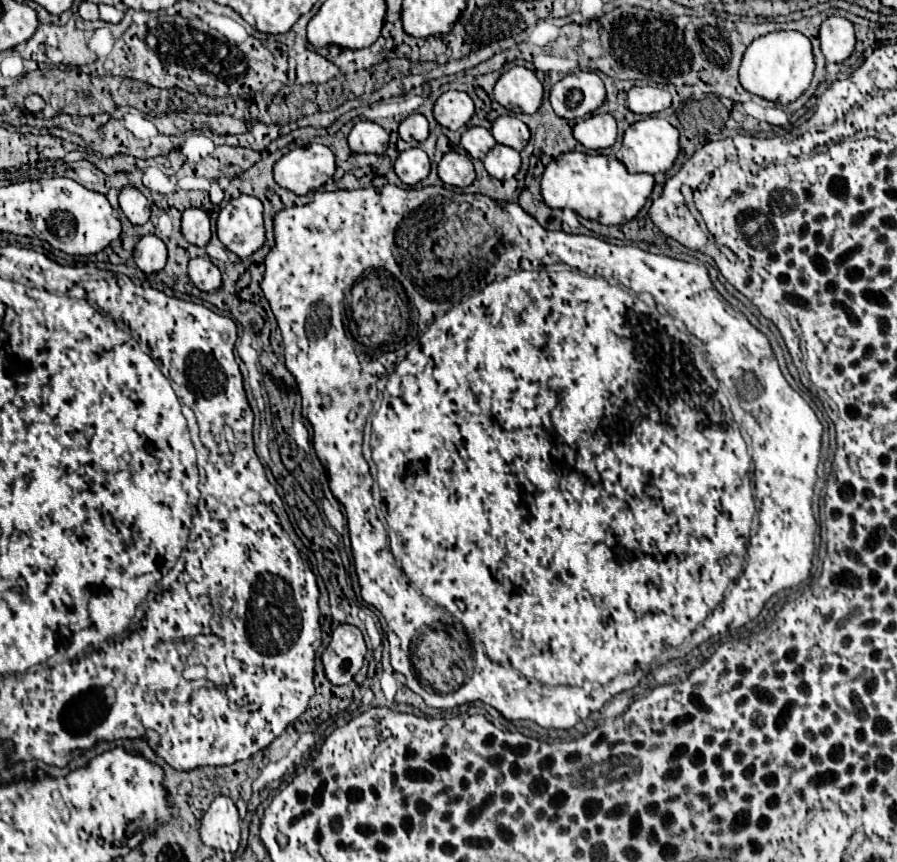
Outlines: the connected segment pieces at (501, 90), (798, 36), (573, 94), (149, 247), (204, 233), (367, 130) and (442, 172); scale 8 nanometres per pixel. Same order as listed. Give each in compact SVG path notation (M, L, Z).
M512 67L494 85L494 97L514 113L534 113L542 103L542 83L526 67Z
M772 31L754 39L740 65L740 85L758 97L774 101L778 105L786 105L798 99L810 85L814 73L814 57L812 45L808 37L798 31Z
M578 71L574 75L566 75L558 83L554 83L550 91L552 109L556 115L562 115L564 119L584 117L596 111L604 103L604 99L604 83L592 71Z
M156 235L140 237L134 249L134 263L146 273L158 273L166 265L166 245Z
M190 207L182 213L182 235L188 243L204 247L210 241L210 219L208 213L196 207Z
M358 121L350 135L348 145L354 153L384 153L388 147L390 135L372 121Z
M450 151L438 163L438 177L448 185L468 187L474 181L476 173L474 173L472 161L466 155Z

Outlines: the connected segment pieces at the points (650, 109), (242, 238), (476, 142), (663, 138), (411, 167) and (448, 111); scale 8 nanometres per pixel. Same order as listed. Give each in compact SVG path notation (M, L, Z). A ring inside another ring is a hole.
M632 87L628 91L628 109L638 115L652 115L670 107L670 93L658 87Z
M250 195L230 199L218 213L216 233L238 257L252 255L264 243L262 203Z
M468 127L460 137L460 145L470 157L484 159L486 153L496 145L496 141L494 141L494 137L490 135L488 129L484 129L484 127Z
M646 117L642 121L636 121L624 131L620 155L622 155L622 163L626 165L628 173L656 175L660 171L668 171L674 159L678 157L678 129L674 129L662 117Z
M420 147L402 151L394 163L394 173L406 185L416 185L428 175L428 171L430 171L430 159Z
M446 91L434 103L434 119L452 131L464 127L474 115L474 103L466 93Z

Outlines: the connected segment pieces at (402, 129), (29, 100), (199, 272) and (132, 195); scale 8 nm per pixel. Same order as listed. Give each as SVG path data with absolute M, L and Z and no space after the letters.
M414 113L414 115L406 117L406 119L400 123L398 133L400 133L400 137L402 137L404 141L408 141L408 143L420 143L420 141L424 141L424 139L428 137L428 121L426 121L424 115Z
M28 95L26 99L24 99L24 107L30 111L30 113L38 113L38 111L42 111L44 109L44 99L40 97L40 95Z
M194 257L188 263L188 275L192 283L202 291L216 291L220 289L220 269L208 257Z
M124 185L120 191L120 209L134 225L142 225L150 217L150 201L132 185Z

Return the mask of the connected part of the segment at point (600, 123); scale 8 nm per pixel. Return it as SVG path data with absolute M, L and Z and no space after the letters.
M598 113L580 119L574 125L574 137L586 149L606 149L616 141L616 121L610 113Z

